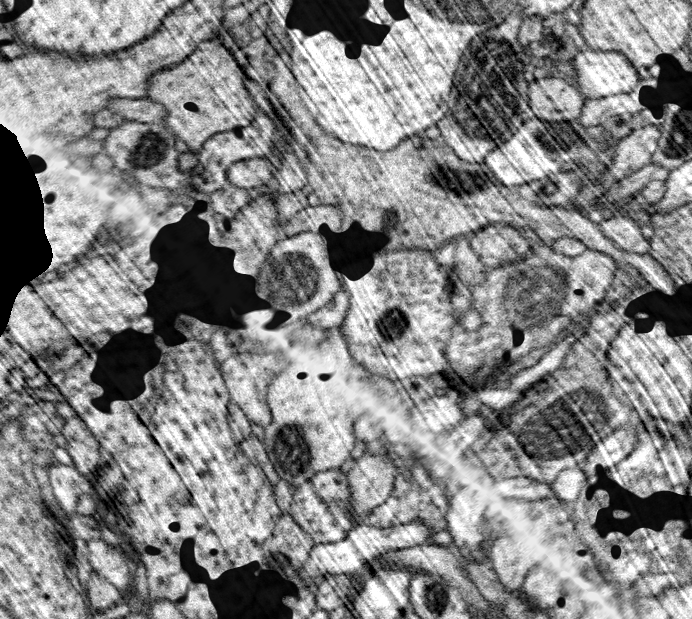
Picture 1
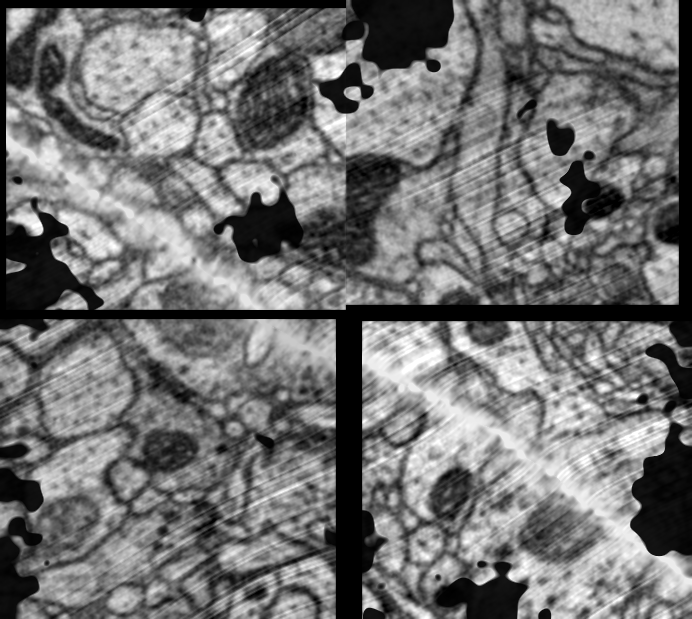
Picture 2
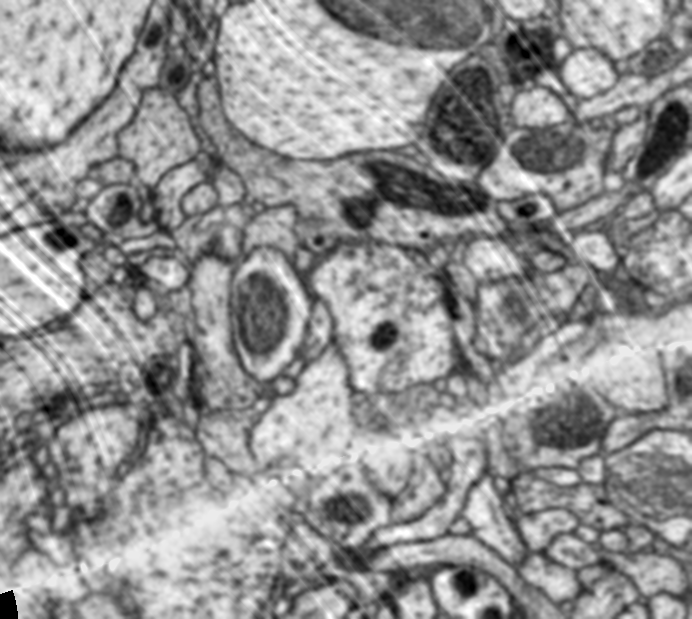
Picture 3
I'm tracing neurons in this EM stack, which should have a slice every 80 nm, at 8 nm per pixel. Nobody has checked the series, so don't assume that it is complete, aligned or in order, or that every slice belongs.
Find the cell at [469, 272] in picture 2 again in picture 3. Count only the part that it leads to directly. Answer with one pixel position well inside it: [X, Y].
[275, 228]

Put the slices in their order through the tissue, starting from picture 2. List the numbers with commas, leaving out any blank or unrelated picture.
2, 1, 3

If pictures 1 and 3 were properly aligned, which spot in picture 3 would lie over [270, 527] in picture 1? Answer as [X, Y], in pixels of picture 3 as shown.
[286, 539]

